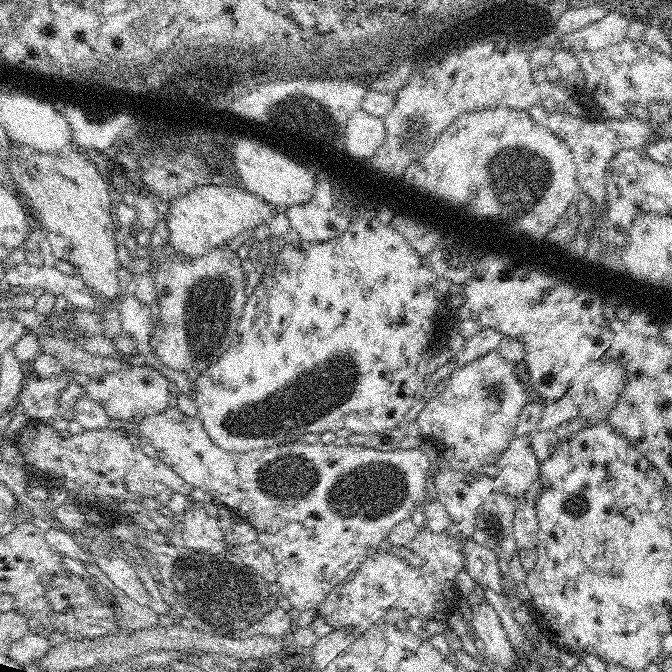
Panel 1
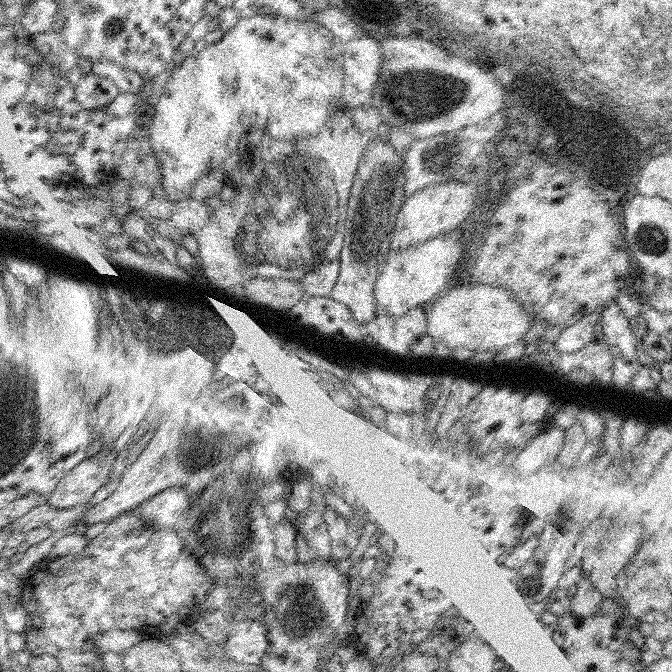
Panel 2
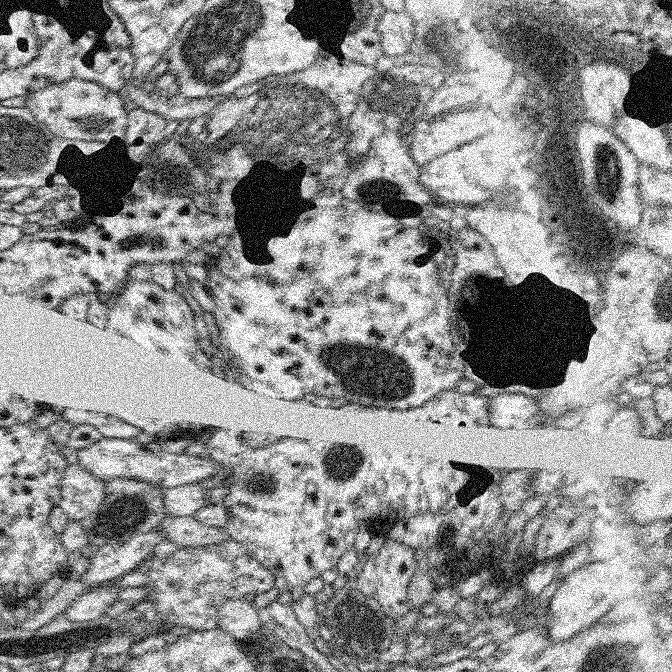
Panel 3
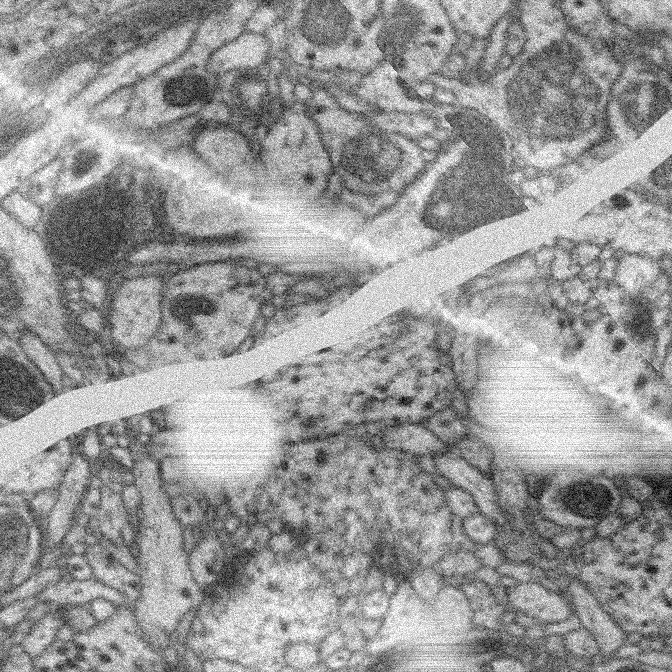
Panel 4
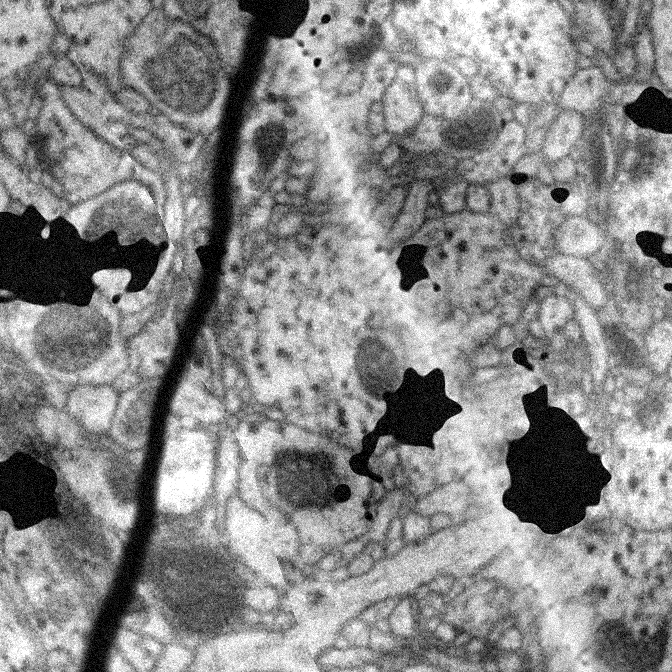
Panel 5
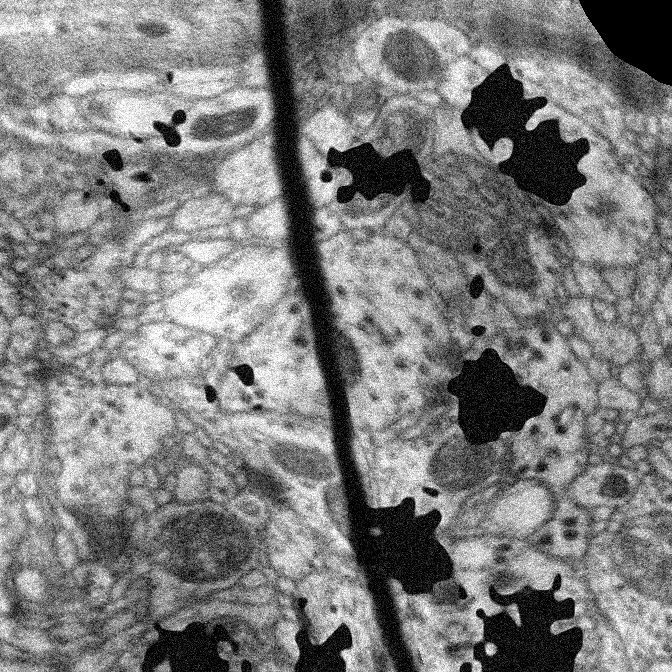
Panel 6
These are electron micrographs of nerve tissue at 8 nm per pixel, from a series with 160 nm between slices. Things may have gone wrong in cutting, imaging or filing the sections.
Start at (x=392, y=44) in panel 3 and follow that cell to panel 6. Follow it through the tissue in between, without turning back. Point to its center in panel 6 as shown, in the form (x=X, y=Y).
(x=462, y=83)

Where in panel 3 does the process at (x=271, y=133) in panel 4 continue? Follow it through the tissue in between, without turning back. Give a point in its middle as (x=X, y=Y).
(x=386, y=181)

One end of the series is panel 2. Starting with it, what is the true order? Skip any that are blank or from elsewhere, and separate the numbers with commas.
2, 6, 1, 3, 5, 4

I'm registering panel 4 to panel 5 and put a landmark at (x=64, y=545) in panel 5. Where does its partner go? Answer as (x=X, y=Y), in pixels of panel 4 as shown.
(x=130, y=33)

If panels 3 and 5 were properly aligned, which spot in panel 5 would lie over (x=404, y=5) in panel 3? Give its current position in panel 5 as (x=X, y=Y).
(x=59, y=392)

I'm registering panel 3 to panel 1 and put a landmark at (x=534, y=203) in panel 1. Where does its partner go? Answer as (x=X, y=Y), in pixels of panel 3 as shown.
(x=189, y=66)

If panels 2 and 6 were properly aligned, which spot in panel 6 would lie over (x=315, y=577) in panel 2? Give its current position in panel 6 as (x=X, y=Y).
(x=214, y=522)

